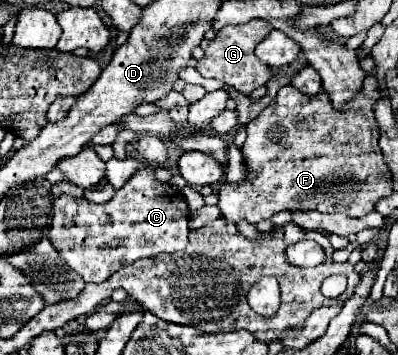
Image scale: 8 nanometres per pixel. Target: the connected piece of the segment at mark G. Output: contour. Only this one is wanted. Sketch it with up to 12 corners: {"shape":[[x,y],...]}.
{"shape":[[264,20],[226,26],[196,70],[242,94],[270,80],[254,48]]}

